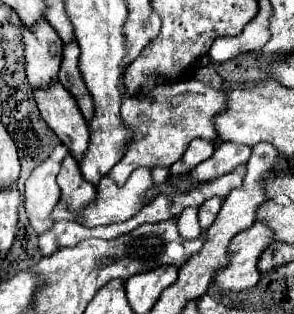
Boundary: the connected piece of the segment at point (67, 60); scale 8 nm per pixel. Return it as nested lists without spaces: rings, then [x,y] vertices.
[[[72,42],[72,46],[64,46],[64,62],[60,66],[58,80],[76,98],[84,120],[90,122],[94,116],[94,104],[92,104],[92,96],[78,72],[78,54],[80,54],[80,48],[76,42]]]

